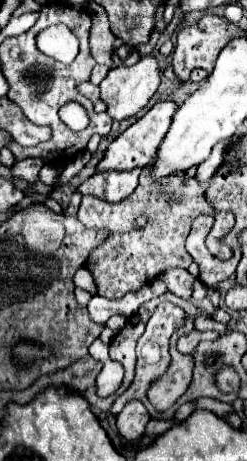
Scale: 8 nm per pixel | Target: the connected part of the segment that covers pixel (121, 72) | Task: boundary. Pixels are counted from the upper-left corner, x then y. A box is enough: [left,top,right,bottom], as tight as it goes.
[100,56,160,122]

